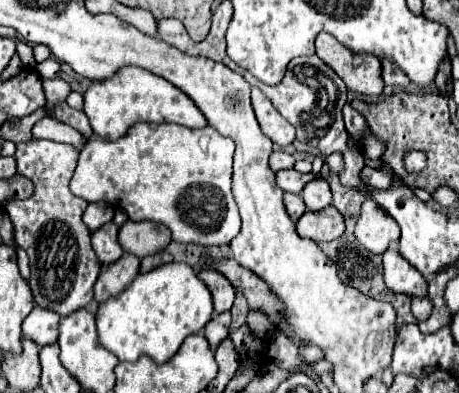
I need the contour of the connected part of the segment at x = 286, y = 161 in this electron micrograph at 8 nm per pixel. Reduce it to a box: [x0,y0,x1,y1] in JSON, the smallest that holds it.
[269,150,295,172]

